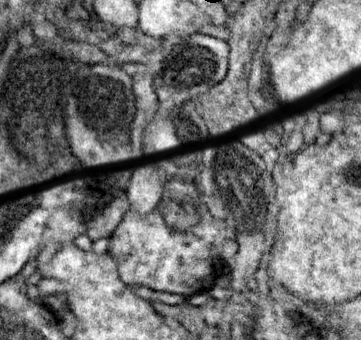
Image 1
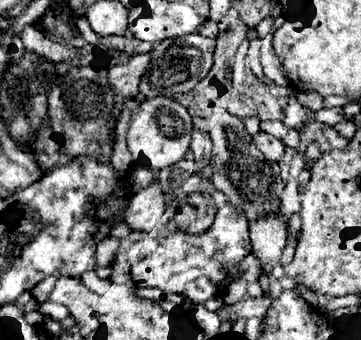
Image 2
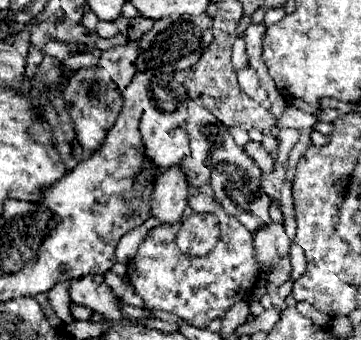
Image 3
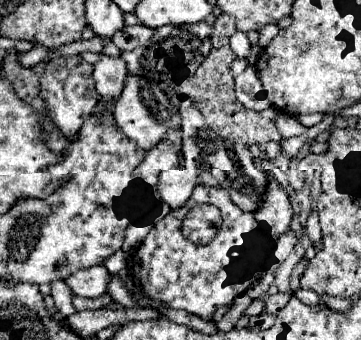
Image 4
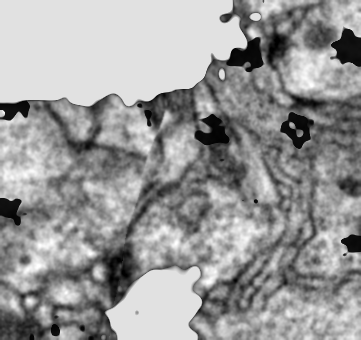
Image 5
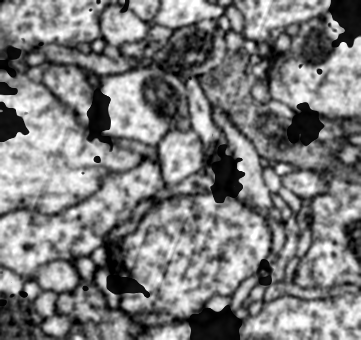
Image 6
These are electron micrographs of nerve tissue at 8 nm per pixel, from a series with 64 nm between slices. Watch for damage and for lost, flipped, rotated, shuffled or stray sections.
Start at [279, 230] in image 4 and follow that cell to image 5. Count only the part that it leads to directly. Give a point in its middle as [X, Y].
[259, 187]

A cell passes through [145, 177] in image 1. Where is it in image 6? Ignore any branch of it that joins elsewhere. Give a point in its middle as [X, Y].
[180, 153]

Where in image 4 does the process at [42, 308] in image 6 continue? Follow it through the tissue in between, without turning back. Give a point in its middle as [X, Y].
[62, 294]

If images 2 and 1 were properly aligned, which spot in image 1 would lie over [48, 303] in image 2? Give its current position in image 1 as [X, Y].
[50, 278]

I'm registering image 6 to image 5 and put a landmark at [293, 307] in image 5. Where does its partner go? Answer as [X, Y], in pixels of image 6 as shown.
[290, 320]

